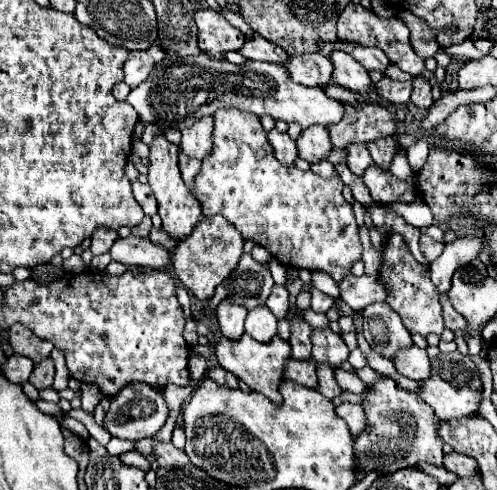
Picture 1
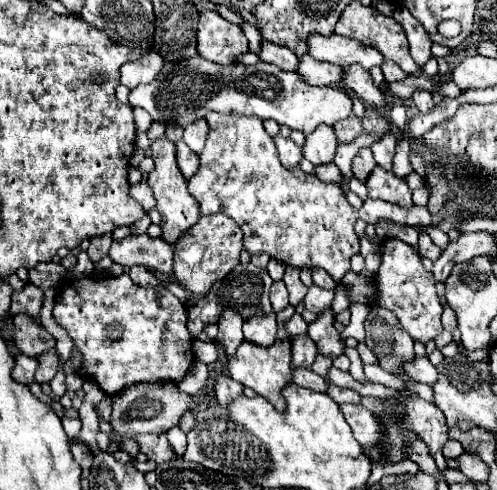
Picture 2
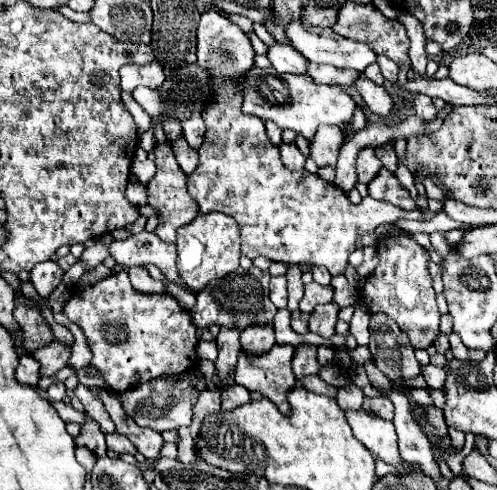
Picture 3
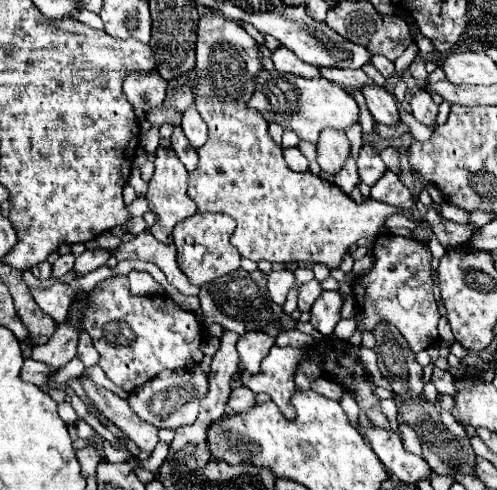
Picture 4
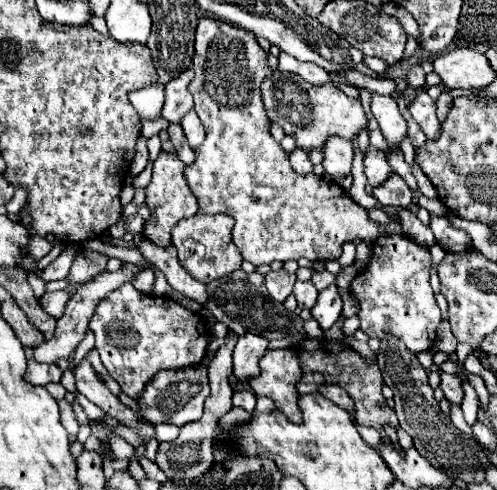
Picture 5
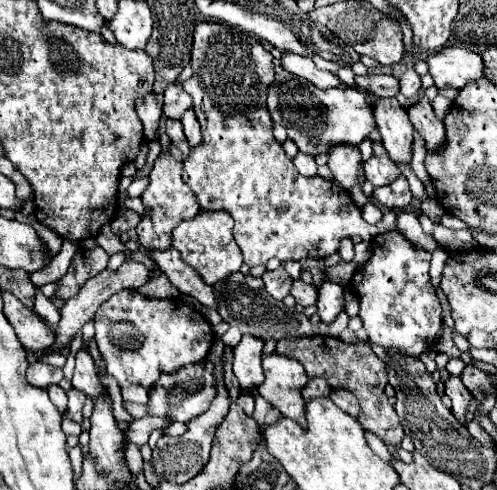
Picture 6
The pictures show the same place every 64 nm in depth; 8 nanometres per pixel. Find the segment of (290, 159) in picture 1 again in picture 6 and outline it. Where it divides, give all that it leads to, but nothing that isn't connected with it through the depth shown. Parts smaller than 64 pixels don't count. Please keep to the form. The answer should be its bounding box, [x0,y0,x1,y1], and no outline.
[292,152,318,176]

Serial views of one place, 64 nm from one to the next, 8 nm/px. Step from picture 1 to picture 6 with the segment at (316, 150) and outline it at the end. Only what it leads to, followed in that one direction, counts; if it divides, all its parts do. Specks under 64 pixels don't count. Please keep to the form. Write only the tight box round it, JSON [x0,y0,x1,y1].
[328,144,362,190]

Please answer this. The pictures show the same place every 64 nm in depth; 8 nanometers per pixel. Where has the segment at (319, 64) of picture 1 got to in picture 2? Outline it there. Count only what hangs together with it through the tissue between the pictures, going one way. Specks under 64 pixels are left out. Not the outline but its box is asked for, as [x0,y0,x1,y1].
[296,56,342,88]

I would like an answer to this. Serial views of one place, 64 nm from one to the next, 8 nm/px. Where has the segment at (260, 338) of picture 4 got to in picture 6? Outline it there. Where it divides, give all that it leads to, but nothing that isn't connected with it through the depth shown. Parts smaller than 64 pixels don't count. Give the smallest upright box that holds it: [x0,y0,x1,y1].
[232,336,264,390]

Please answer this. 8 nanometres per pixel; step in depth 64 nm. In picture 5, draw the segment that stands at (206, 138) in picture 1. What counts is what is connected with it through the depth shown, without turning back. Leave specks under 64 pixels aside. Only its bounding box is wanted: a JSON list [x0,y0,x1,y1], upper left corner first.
[182,110,206,148]

